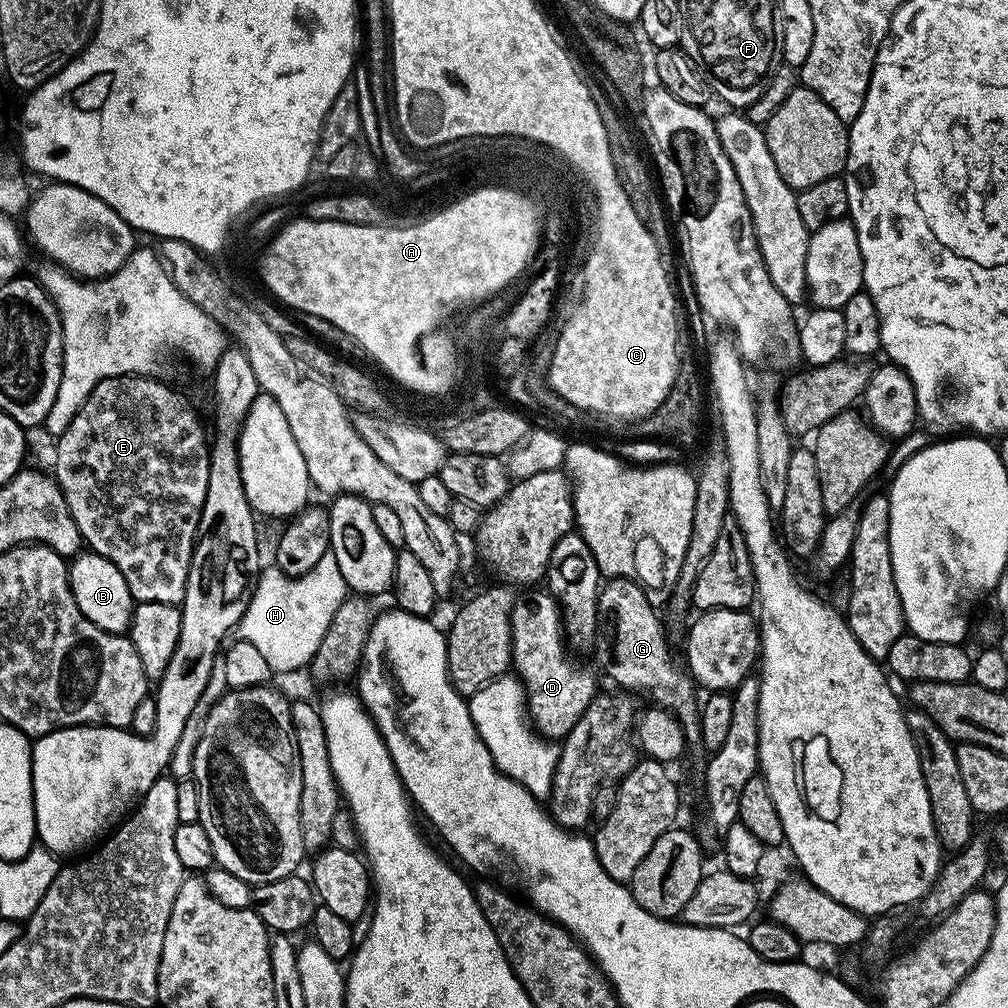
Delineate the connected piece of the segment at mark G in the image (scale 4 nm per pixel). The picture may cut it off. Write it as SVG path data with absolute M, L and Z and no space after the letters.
M612 578L601 587L598 599L598 608L612 619L612 661L608 664L608 672L616 684L621 684L621 689L631 693L645 692L652 699L653 705L659 706L672 713L680 721L685 733L692 734L697 731L698 721L701 716L701 705L696 704L698 685L692 679L687 667L683 663L676 664L672 657L672 648L668 645L668 636L664 633L664 624L660 621L657 609L648 601L644 589L635 580Z

